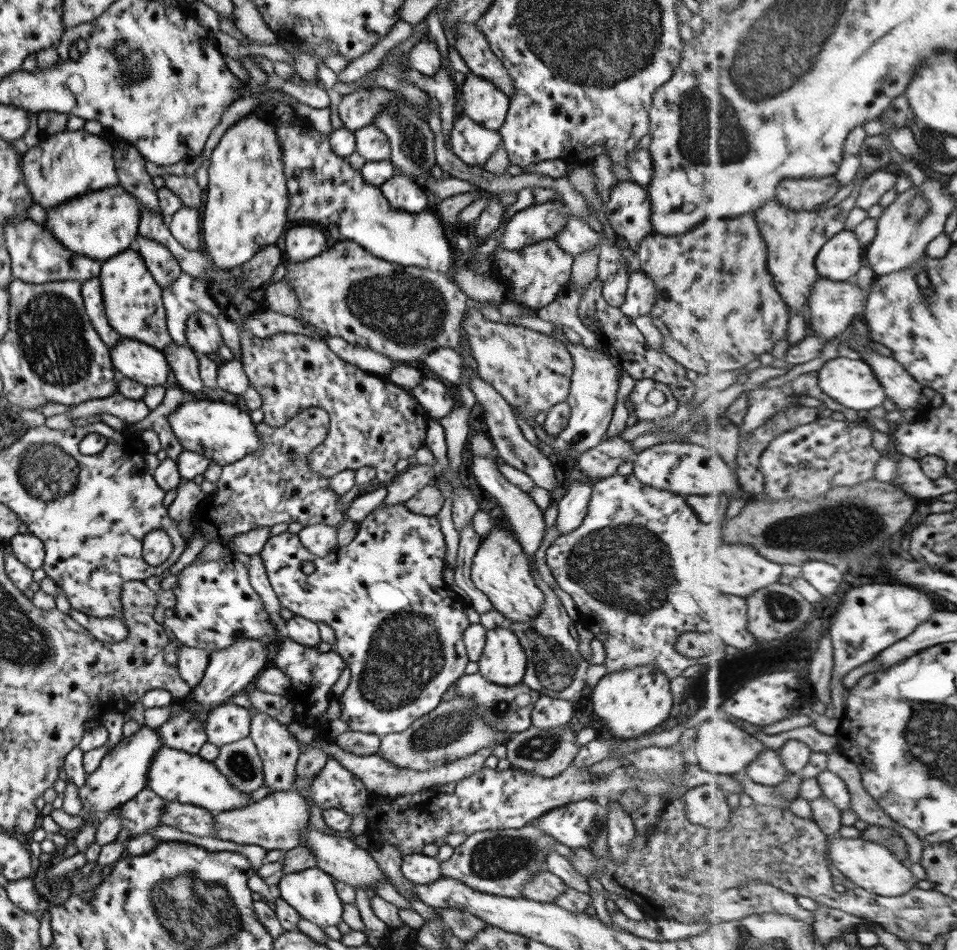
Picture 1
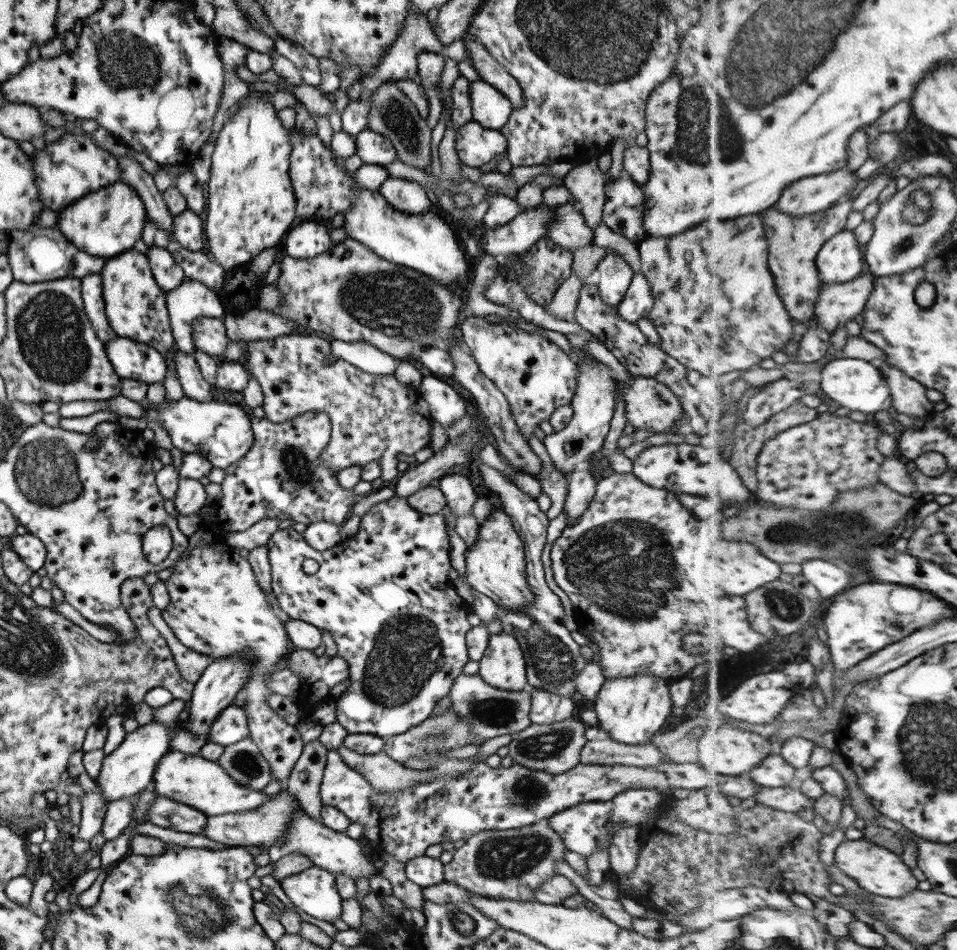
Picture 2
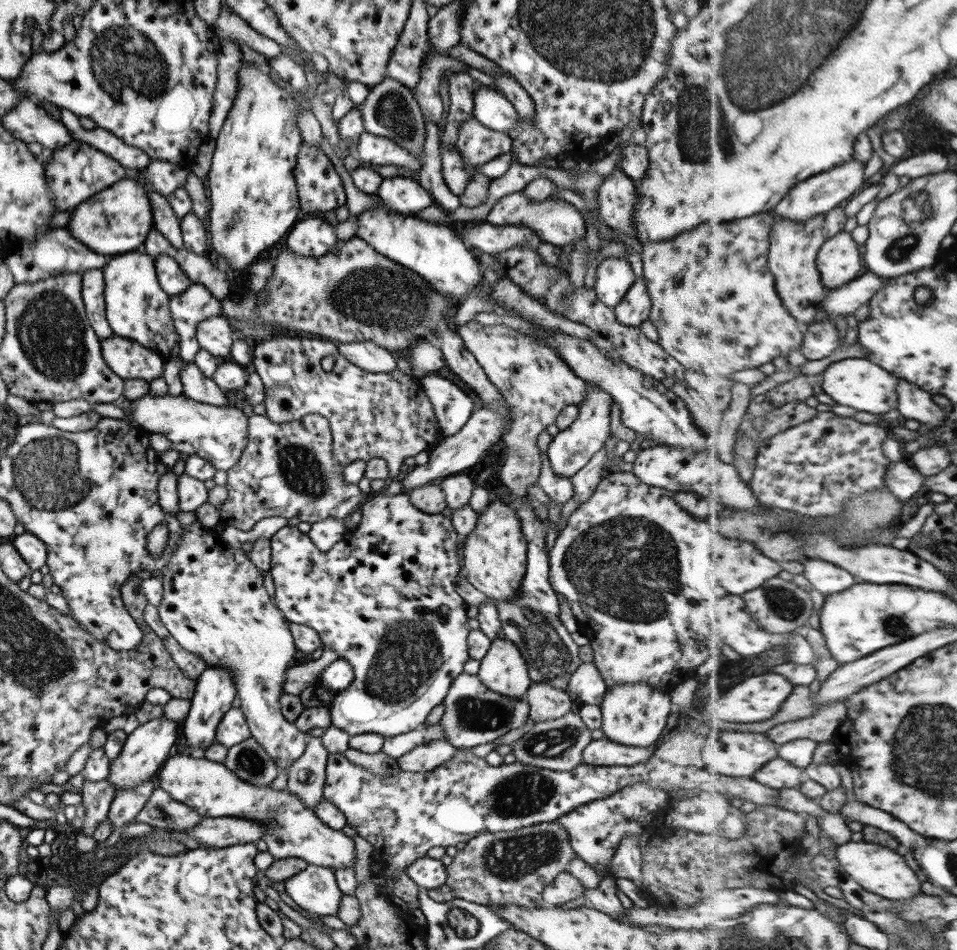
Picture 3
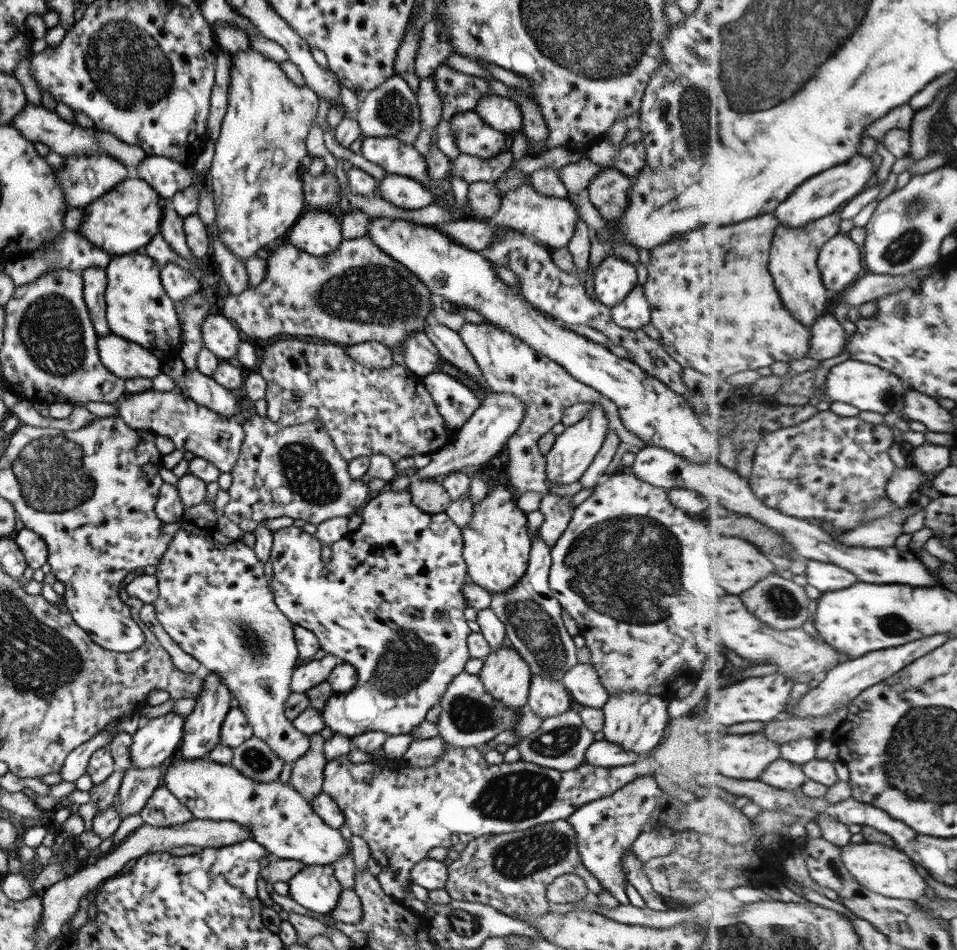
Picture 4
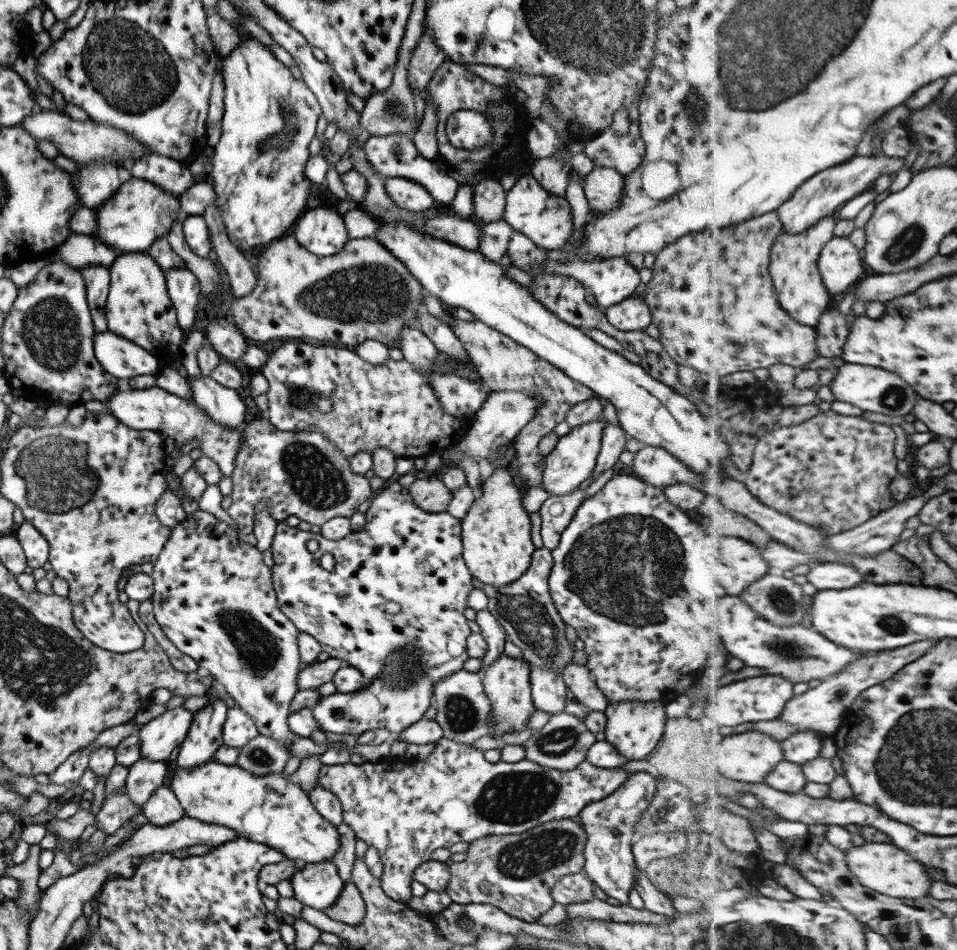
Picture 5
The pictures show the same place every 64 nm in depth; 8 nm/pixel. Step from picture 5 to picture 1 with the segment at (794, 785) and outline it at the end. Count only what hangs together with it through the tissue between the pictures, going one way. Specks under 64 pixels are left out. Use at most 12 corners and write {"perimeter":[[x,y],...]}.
{"perimeter":[[775,744],[744,773],[772,787],[791,776]]}

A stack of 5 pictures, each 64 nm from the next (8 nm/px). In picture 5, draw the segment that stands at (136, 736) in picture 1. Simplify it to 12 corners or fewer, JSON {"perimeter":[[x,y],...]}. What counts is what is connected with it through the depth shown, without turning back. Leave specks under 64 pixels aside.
{"perimeter":[[184,708],[138,726],[145,760],[166,761],[192,721]]}

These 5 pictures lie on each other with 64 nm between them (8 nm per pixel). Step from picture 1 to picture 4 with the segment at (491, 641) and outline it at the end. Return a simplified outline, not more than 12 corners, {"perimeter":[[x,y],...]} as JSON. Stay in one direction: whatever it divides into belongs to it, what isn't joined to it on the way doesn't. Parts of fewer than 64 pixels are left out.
{"perimeter":[[513,648],[489,652],[476,675],[485,692],[520,713],[531,676]]}

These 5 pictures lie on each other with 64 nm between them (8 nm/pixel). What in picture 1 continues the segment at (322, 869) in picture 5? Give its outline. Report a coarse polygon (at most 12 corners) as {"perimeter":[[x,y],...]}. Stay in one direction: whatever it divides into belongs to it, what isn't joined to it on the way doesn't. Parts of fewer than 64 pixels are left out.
{"perimeter":[[315,866],[281,875],[280,898],[323,929],[342,920],[332,876]]}

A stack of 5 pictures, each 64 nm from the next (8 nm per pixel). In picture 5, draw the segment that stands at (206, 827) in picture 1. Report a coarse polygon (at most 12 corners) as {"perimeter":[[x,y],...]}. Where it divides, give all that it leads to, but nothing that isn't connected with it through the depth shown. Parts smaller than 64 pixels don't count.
{"perimeter":[[167,785],[158,786],[142,804],[149,824],[171,824],[185,815]]}

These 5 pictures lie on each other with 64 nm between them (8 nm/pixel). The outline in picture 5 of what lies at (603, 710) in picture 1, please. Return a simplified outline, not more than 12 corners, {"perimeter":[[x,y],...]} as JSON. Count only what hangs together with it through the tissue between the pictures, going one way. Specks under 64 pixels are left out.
{"perimeter":[[658,700],[609,703],[604,740],[646,759],[667,719]]}

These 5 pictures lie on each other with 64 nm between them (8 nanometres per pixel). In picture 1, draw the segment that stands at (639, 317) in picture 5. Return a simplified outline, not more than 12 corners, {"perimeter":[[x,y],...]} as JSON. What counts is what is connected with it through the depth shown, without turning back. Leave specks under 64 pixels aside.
{"perimeter":[[630,271],[618,310],[633,320],[647,315],[657,298],[654,282]]}

